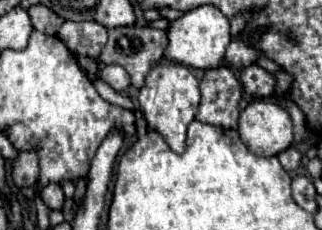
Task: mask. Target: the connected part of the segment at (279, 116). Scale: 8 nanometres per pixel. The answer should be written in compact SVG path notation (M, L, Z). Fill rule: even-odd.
M252 101L240 113L238 133L244 145L258 157L278 155L294 141L292 119L274 101Z

